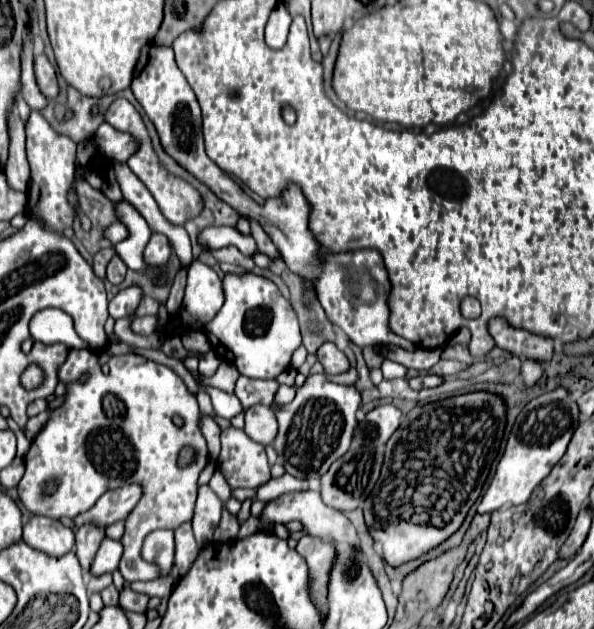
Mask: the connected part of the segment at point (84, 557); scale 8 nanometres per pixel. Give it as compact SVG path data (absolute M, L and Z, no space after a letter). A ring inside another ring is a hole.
M84 526L76 532L76 556L80 560L84 576L90 574L90 564L96 556L96 548L104 540L104 530L96 526Z

